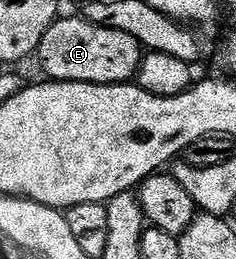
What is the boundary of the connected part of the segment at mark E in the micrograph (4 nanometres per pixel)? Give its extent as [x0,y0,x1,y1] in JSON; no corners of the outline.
[36,17,143,85]

